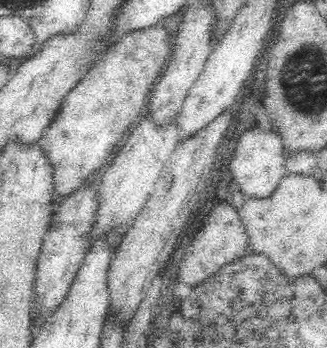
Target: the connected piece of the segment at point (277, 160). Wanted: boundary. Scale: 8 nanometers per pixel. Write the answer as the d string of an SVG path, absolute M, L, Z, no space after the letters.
M261 127L251 128L241 137L243 143L237 143L237 149L231 159L231 173L233 181L237 185L237 191L241 191L247 199L264 200L277 191L281 179L285 177L285 155L283 155L281 137L274 131L263 133Z

